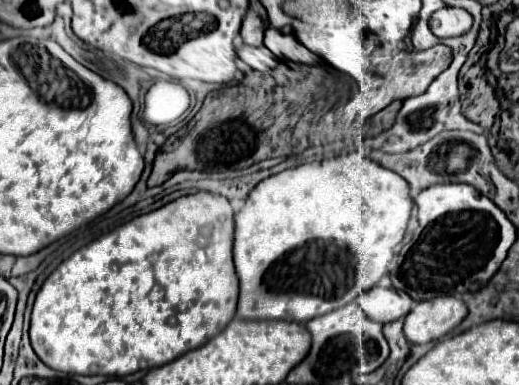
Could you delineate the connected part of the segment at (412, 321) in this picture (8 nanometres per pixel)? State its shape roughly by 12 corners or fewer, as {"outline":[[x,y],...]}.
{"outline":[[455,296],[411,308],[403,334],[427,344],[449,334],[467,316]]}

